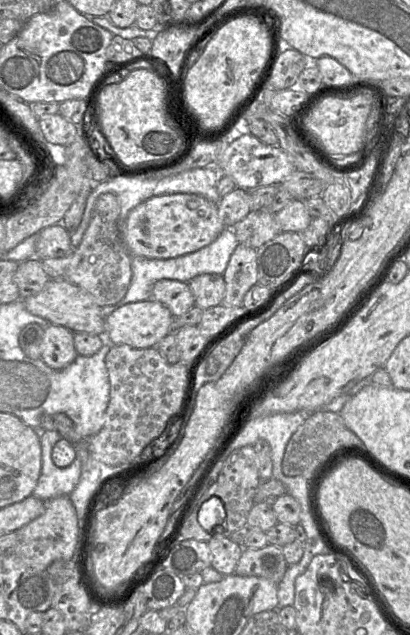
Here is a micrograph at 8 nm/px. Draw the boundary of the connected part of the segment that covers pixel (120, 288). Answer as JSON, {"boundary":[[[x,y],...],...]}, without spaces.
{"boundary":[[[103,193],[95,201],[91,220],[81,243],[62,258],[40,259],[50,279],[65,280],[88,292],[100,307],[115,305],[126,295],[132,278],[131,260],[120,232],[120,203],[114,193]]]}

